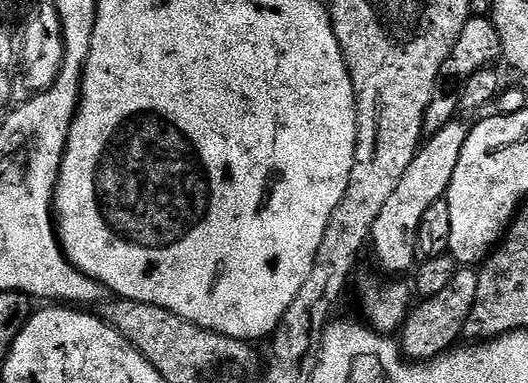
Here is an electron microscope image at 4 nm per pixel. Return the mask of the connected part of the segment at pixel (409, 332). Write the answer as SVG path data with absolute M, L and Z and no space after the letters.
M460 269L456 277L452 277L452 285L447 285L442 292L436 293L436 297L422 299L419 307L417 304L406 316L406 322L400 328L400 346L407 360L434 359L437 355L446 354L463 338L472 305L476 305L478 274L474 269Z

